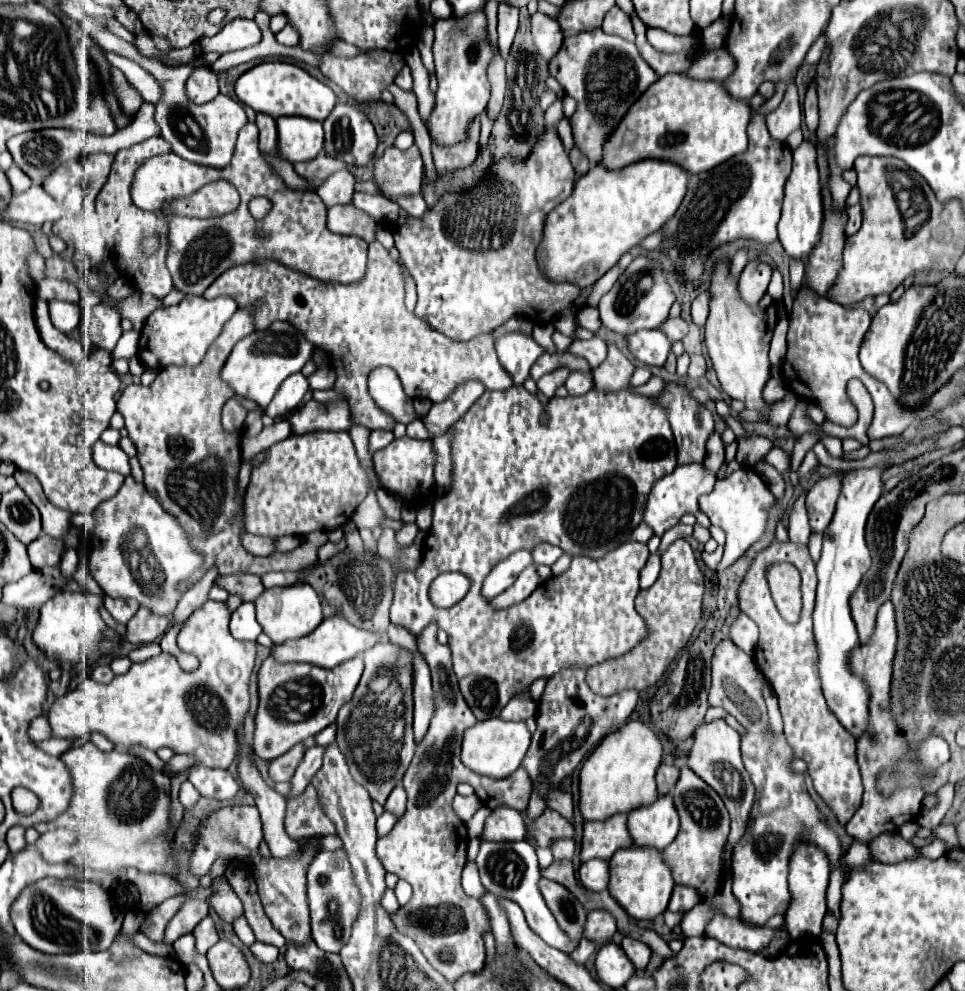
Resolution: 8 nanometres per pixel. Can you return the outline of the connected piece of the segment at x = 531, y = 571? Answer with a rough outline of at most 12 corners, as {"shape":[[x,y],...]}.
{"shape":[[528,566],[508,590],[492,600],[496,608],[518,604],[538,588],[536,566]]}

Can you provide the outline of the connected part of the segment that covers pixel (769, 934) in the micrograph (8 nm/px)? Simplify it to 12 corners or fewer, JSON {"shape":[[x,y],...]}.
{"shape":[[716,914],[706,926],[726,946],[758,952],[776,930]]}

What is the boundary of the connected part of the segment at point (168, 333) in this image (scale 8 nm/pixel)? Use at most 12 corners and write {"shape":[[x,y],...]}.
{"shape":[[230,296],[154,310],[138,356],[196,366],[238,310]]}

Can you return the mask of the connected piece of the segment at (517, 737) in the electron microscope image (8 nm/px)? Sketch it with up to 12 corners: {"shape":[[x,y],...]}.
{"shape":[[476,722],[462,738],[462,764],[510,776],[530,732],[524,722]]}

